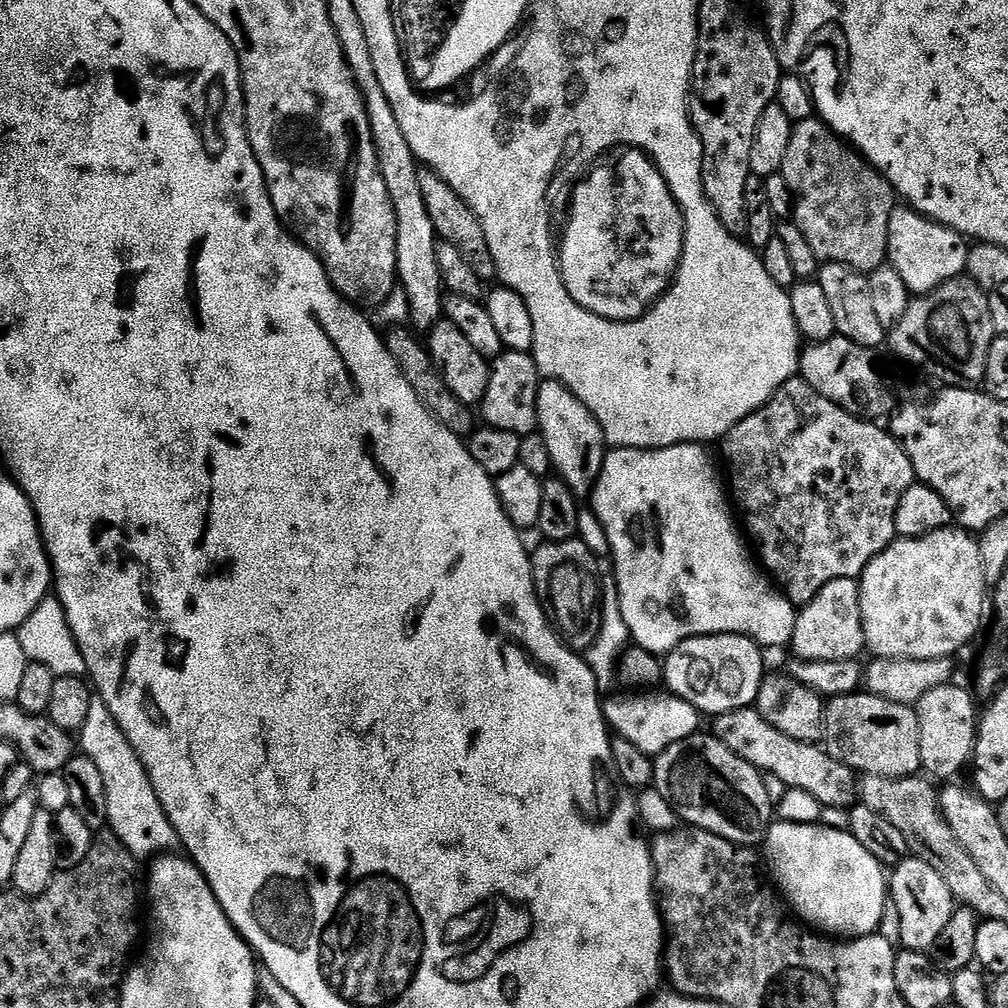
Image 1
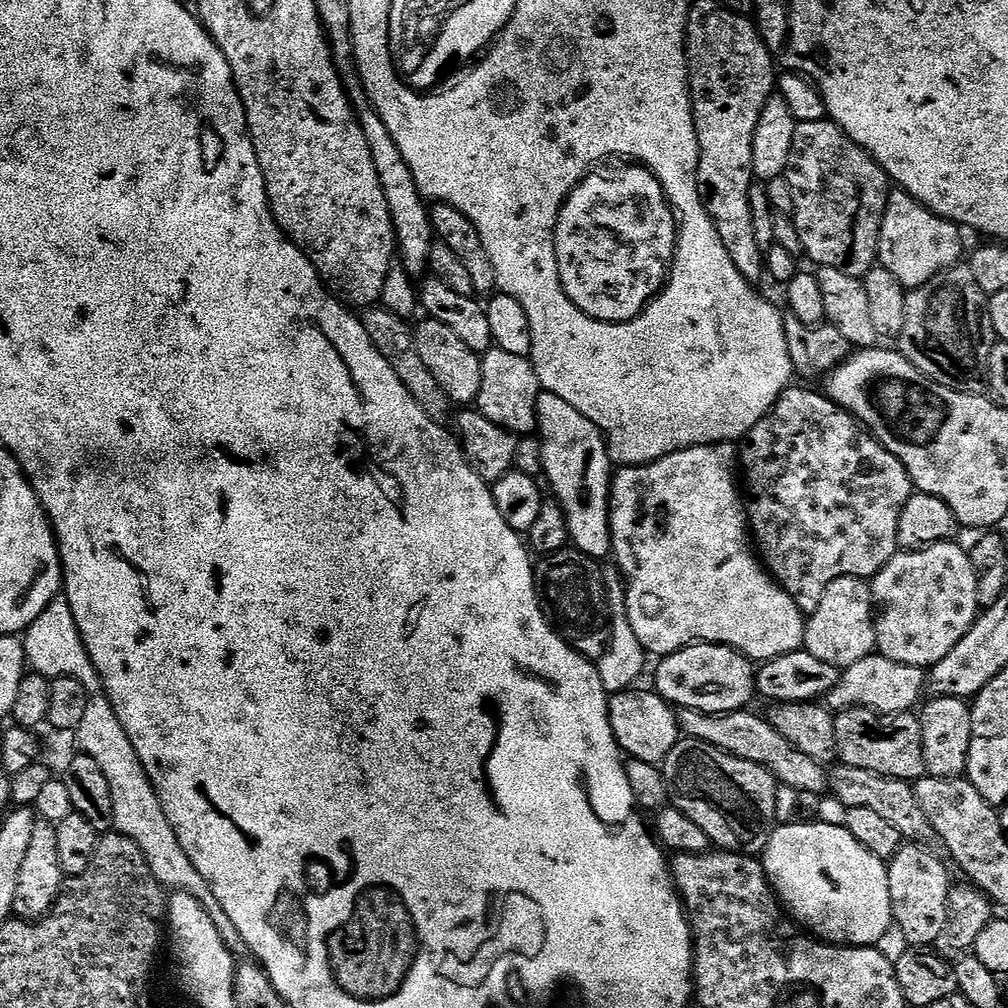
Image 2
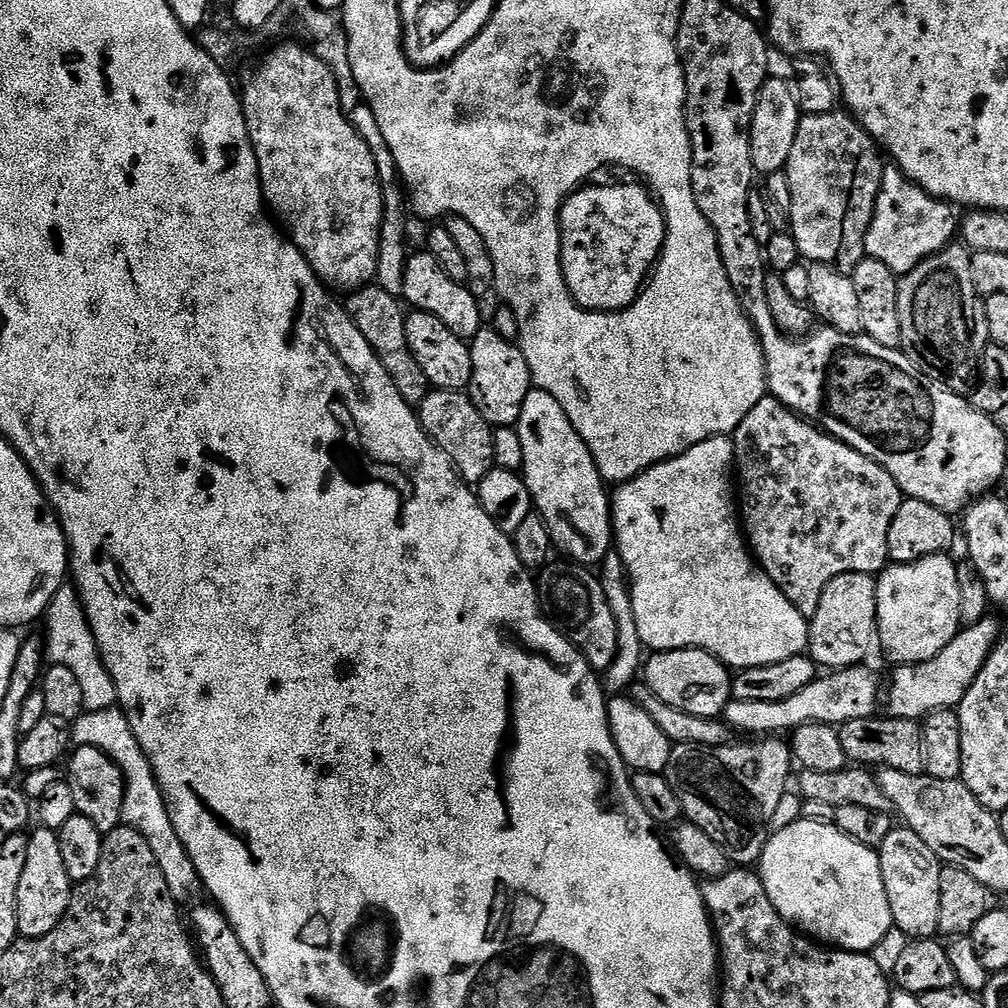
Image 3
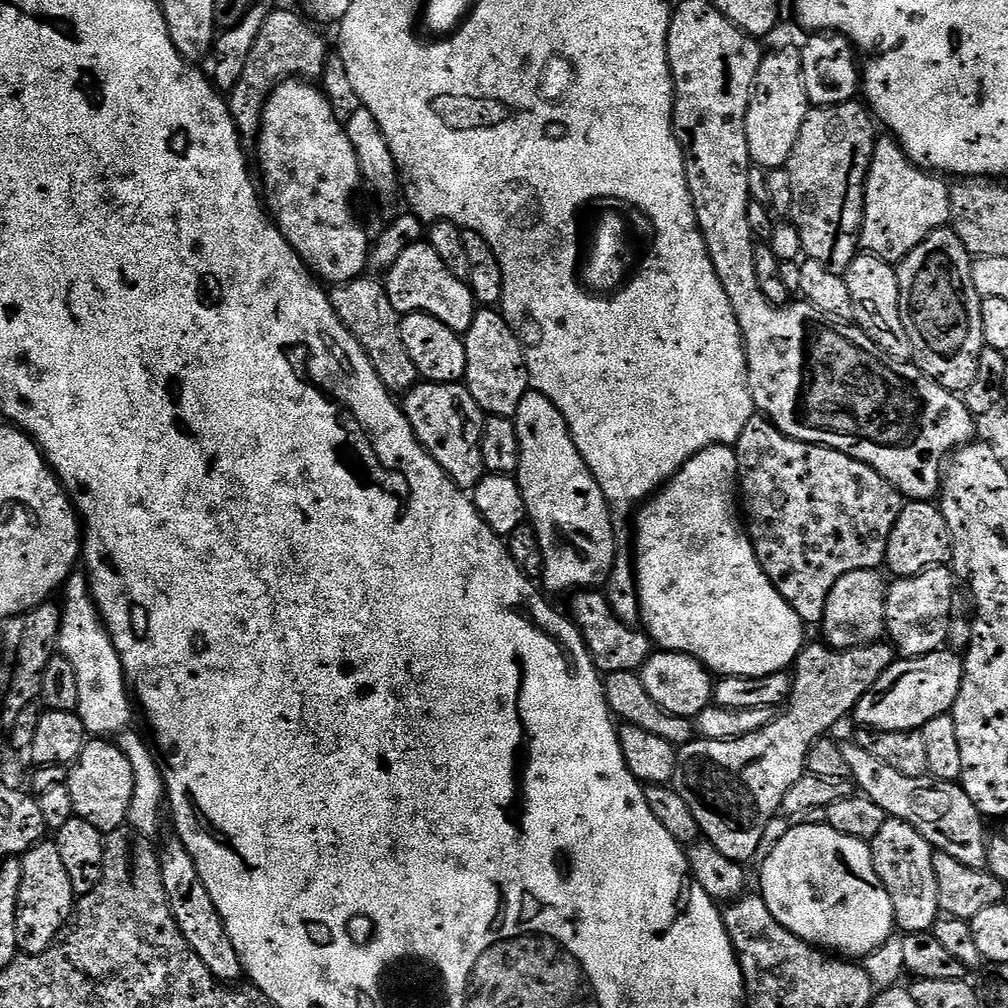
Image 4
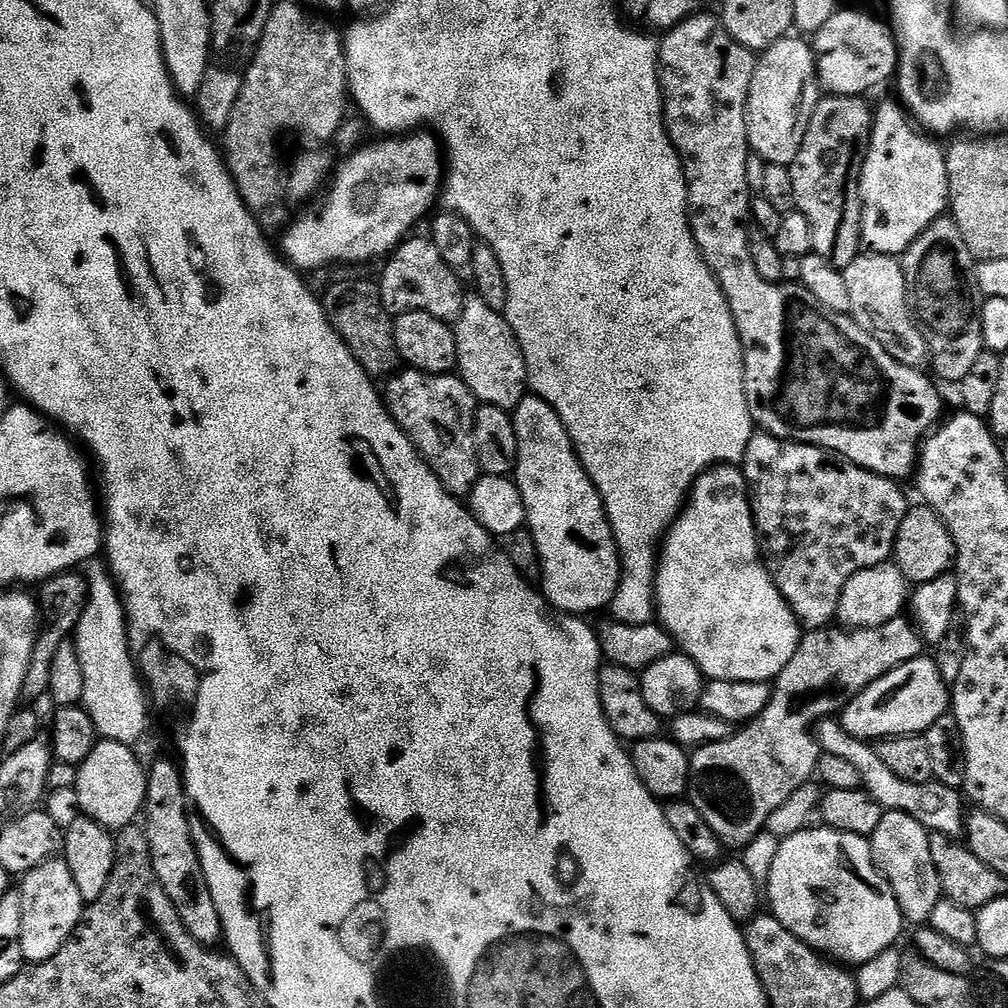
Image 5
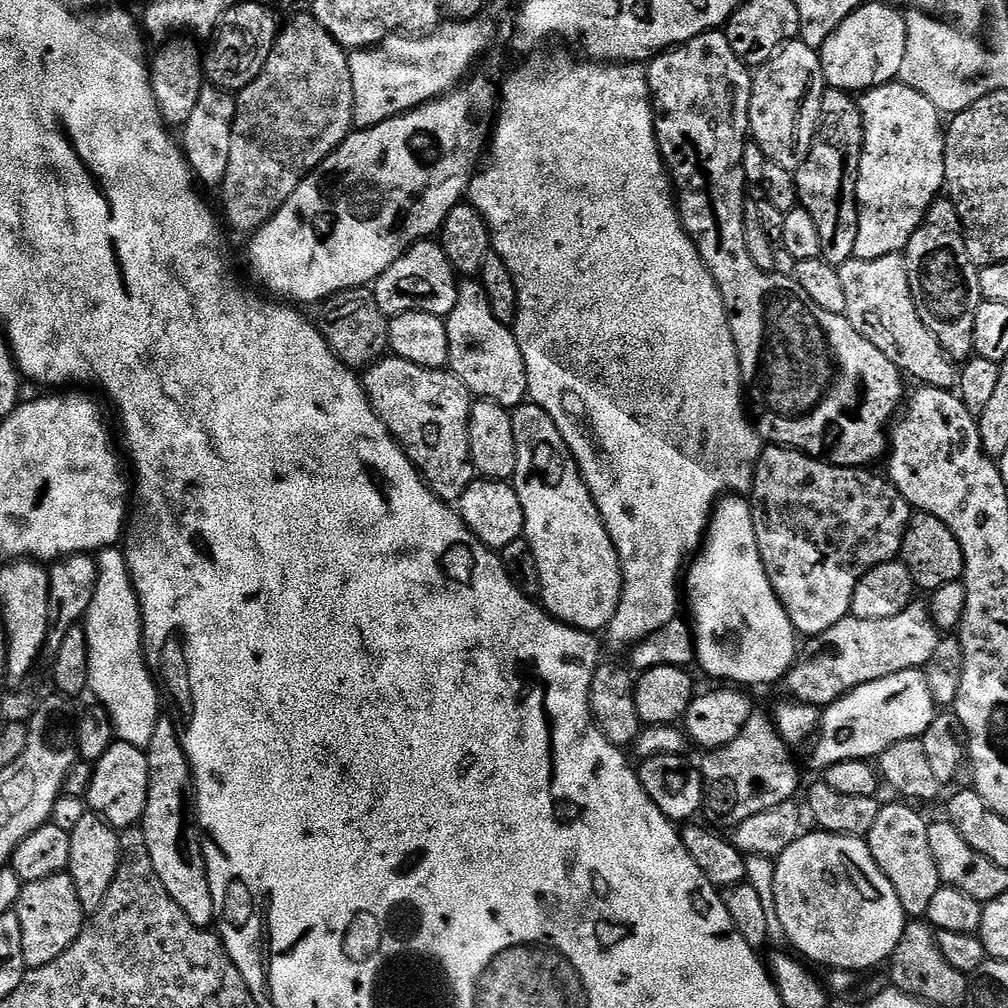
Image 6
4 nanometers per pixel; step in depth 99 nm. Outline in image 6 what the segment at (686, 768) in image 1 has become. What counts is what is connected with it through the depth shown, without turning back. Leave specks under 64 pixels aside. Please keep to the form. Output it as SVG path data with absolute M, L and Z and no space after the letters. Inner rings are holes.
M910 603L894 618L858 618L850 614L822 635L811 637L805 648L803 645L803 655L792 665L782 684L788 687L793 701L827 706L866 682L890 678L890 674L899 674L901 670L923 670L941 638L927 603ZM754 714L750 722L726 746L709 751L704 764L699 765L704 777L704 805L720 824L735 826L762 814L779 804L787 804L793 799L800 784L800 772L792 761L789 745L780 737L775 723L760 714Z

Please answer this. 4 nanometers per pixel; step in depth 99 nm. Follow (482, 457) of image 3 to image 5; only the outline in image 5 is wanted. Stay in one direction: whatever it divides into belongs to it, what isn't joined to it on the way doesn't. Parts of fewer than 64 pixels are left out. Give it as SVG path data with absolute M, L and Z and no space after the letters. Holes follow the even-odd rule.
M415 370L401 371L385 384L388 385L383 385L382 395L388 413L420 451L420 457L428 463L432 473L452 496L471 497L482 475L474 446L474 418L478 401L472 391L459 375L428 376Z

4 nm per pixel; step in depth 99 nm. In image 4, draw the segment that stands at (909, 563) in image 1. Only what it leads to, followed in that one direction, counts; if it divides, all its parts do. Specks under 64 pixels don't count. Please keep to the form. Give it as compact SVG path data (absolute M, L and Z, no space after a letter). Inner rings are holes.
M948 566L931 568L917 576L893 579L886 600L886 636L901 657L911 658L939 652L948 643L952 598L958 591L957 577Z

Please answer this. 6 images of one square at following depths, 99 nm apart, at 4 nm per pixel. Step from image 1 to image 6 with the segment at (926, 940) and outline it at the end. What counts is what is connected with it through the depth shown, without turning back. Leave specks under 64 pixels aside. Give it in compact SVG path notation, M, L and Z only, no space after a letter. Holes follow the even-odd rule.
M885 803L881 807L866 837L868 849L882 874L890 878L890 886L894 886L894 894L898 894L898 902L902 902L905 917L924 918L930 910L930 901L942 886L938 866L934 866L934 858L930 855L930 841L926 835L929 821L924 820L922 813L915 812L911 803L896 803L900 804Z

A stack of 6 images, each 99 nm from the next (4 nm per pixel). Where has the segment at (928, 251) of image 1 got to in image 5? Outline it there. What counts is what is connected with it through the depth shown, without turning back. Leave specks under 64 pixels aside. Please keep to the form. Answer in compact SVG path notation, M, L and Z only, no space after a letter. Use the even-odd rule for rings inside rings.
M895 99L892 100L885 104L877 103L872 113L872 133L868 139L868 150L864 153L864 164L860 167L860 239L867 251L900 258L935 220L949 211L950 197L945 149L939 148L936 145L939 143L921 131L907 111Z

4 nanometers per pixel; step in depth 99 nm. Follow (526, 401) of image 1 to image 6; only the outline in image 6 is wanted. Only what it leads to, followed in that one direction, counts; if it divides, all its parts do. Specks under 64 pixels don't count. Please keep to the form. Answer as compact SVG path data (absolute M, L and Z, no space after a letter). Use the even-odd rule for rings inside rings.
M479 279L460 280L458 302L454 302L454 310L450 310L446 323L450 338L448 368L468 387L473 397L493 400L509 410L529 399L526 362L522 350L518 350L516 333L494 318L490 298L486 298L486 290Z

